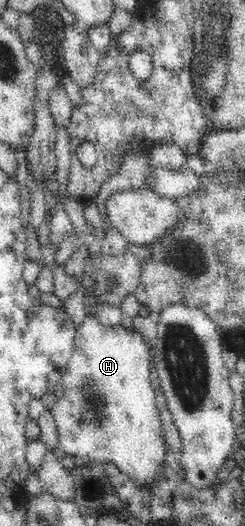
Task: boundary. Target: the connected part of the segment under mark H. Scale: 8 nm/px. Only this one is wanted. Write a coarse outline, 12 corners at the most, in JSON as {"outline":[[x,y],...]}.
{"outline":[[87,315],[52,406],[59,451],[140,491],[166,461],[152,344]]}

